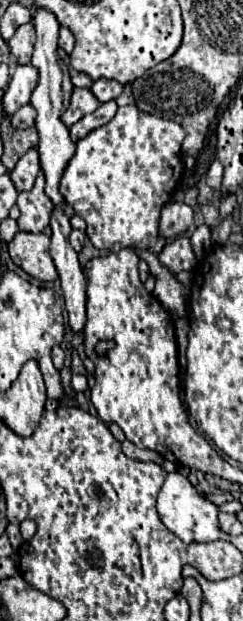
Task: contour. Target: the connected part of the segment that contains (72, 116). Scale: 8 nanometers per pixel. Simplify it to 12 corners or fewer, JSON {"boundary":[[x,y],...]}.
{"boundary":[[73,88],[61,116],[65,126],[93,112],[101,102],[89,88]]}

